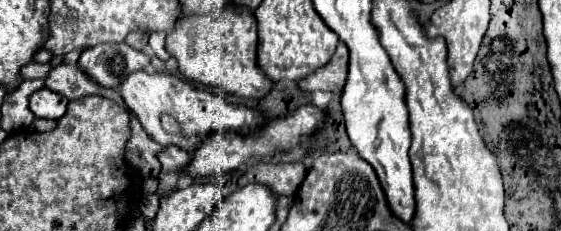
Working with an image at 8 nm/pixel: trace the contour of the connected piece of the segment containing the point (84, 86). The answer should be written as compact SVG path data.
M60 64L60 66L52 68L50 74L44 78L44 86L46 86L48 90L52 90L52 92L58 92L58 94L66 96L68 100L76 100L76 98L90 96L90 94L102 94L102 96L112 98L114 102L120 102L120 104L124 106L124 102L122 102L120 94L116 94L116 90L110 90L110 92L108 92L108 90L100 90L94 82L88 82L88 78L84 78L84 74L80 74L80 70L76 70L76 64L74 64L74 66L70 66L70 64Z

